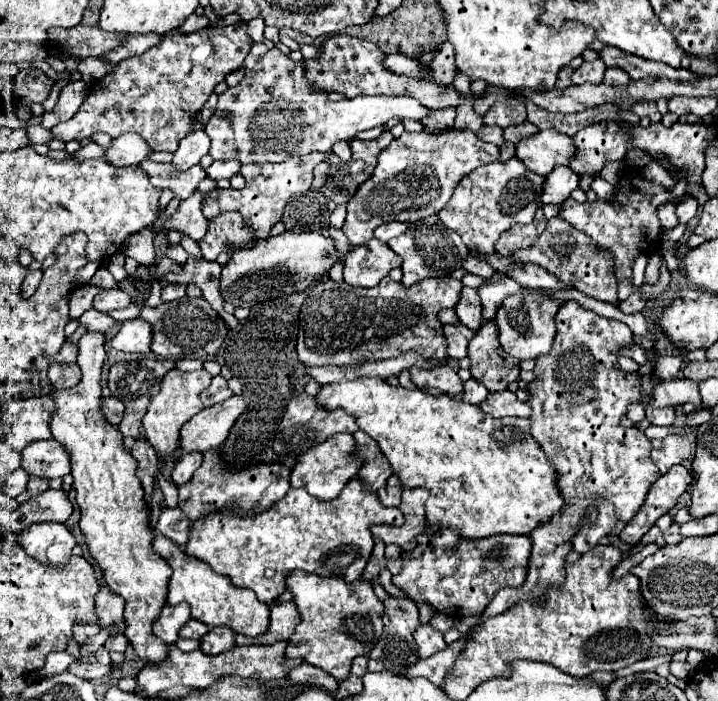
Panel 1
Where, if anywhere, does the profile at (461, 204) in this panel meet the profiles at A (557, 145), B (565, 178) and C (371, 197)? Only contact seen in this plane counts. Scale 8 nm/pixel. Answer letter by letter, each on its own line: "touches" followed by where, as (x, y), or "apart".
A: touches (528, 168)
B: touches (542, 190)
C: touches (461, 179)

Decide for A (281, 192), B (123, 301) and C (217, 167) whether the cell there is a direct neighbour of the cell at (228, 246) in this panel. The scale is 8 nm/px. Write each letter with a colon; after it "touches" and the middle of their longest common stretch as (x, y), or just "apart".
A: touches (241, 216)
B: apart
C: apart

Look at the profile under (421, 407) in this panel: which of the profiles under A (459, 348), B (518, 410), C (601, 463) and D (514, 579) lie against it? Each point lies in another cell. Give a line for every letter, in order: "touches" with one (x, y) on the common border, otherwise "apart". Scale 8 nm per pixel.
A: apart
B: touches (500, 417)
C: touches (553, 470)
D: touches (482, 536)

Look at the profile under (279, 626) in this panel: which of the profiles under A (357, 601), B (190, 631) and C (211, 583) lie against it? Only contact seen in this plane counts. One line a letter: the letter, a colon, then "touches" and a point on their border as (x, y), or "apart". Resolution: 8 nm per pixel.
A: touches (298, 622)
B: apart
C: touches (262, 632)

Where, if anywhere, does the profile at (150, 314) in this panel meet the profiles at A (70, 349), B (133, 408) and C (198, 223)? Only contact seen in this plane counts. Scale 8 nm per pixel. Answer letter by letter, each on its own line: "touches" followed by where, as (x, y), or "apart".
A: apart
B: touches (163, 358)
C: apart

